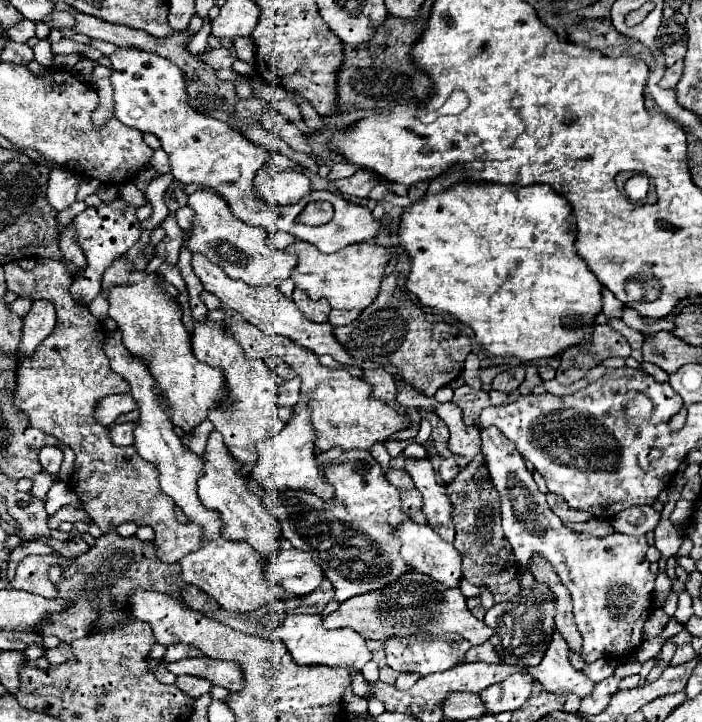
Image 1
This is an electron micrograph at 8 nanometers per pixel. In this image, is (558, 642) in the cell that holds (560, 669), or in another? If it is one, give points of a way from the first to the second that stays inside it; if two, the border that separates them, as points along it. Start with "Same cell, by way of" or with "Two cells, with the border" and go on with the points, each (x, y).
Same cell, by way of (562, 667)

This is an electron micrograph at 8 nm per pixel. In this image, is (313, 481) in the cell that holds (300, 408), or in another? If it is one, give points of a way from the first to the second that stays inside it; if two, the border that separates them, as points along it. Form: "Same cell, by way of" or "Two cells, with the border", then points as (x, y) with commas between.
Same cell, by way of (298, 436), (289, 452)

